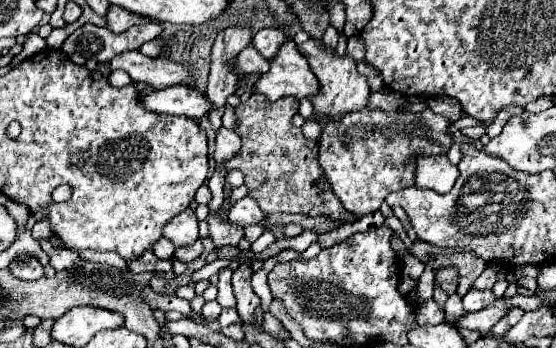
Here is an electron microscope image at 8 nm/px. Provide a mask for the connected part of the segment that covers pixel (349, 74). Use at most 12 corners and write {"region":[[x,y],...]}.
{"region":[[320,40],[298,48],[310,58],[320,118],[366,106],[368,82],[348,54]]}

